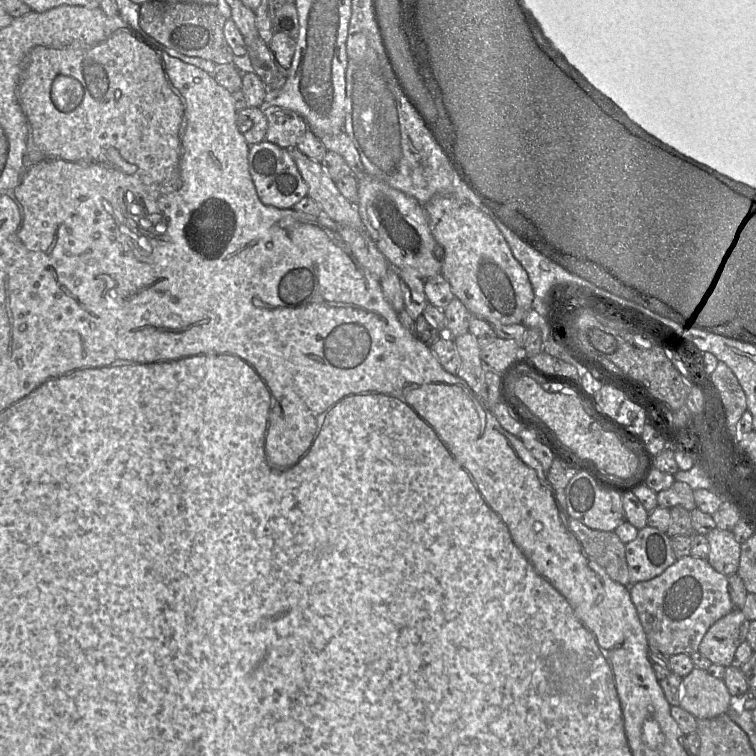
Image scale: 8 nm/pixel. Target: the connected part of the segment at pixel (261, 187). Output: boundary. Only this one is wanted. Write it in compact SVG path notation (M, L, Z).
M264 140L250 146L248 154L249 172L260 201L279 209L291 209L308 196L308 185L303 180L289 150Z

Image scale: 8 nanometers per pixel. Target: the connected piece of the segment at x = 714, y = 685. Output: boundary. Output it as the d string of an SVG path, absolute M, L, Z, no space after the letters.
M694 668L682 680L680 707L696 719L715 718L725 714L735 699L723 681L706 670Z

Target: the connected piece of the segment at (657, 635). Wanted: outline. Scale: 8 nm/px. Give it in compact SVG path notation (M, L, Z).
M691 555L677 559L653 579L631 584L629 592L649 650L665 656L697 652L711 625L734 609L728 591L728 576L717 572L707 559Z

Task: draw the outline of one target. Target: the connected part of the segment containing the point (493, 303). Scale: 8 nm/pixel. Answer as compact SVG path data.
M435 196L424 206L424 209L428 217L430 231L437 244L443 249L441 275L450 284L450 287L455 297L458 298L462 302L462 304L466 306L466 308L472 315L480 317L490 324L522 324L523 318L533 307L534 292L532 289L532 285L530 283L527 272L513 256L507 241L500 233L491 218L468 201L452 196Z

